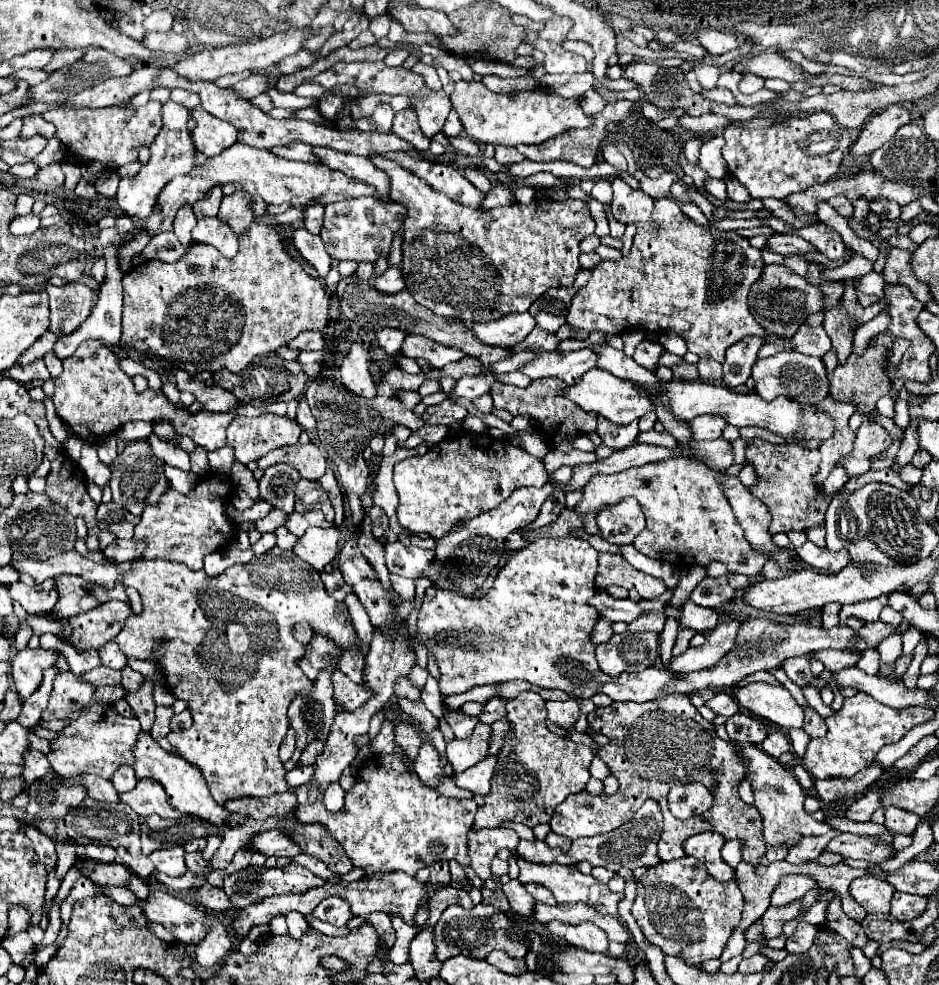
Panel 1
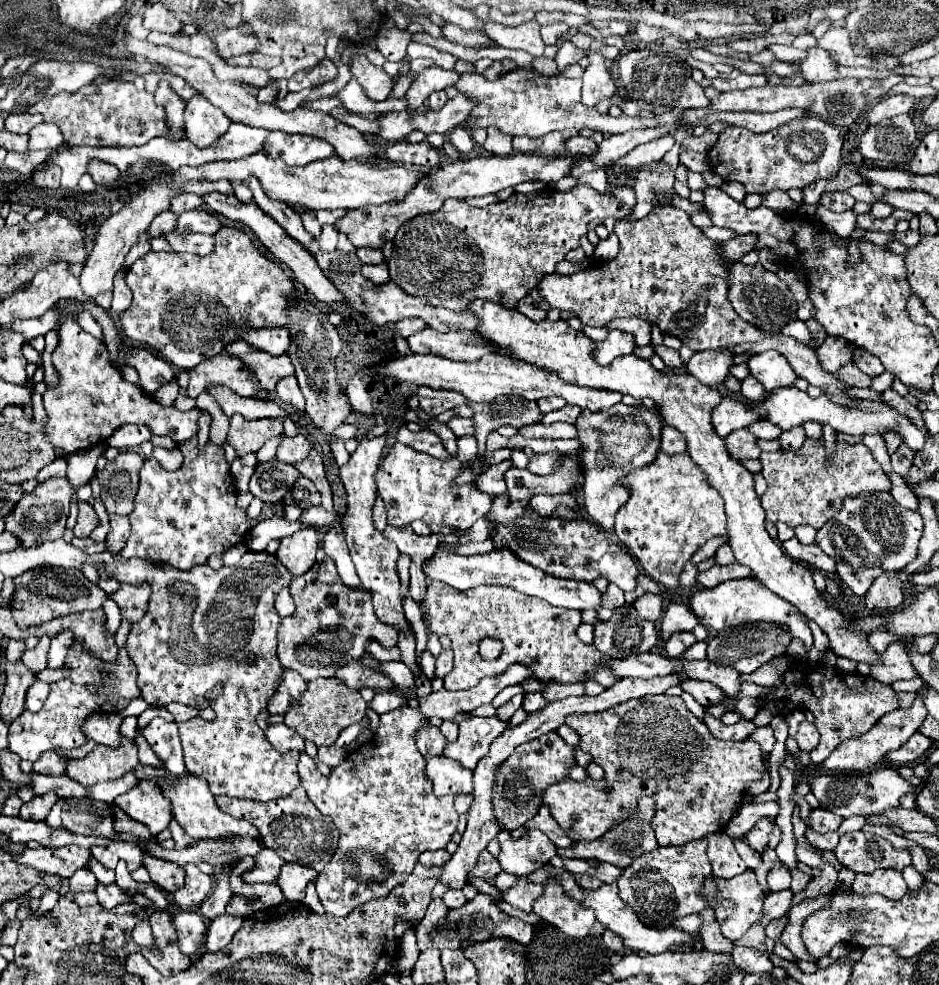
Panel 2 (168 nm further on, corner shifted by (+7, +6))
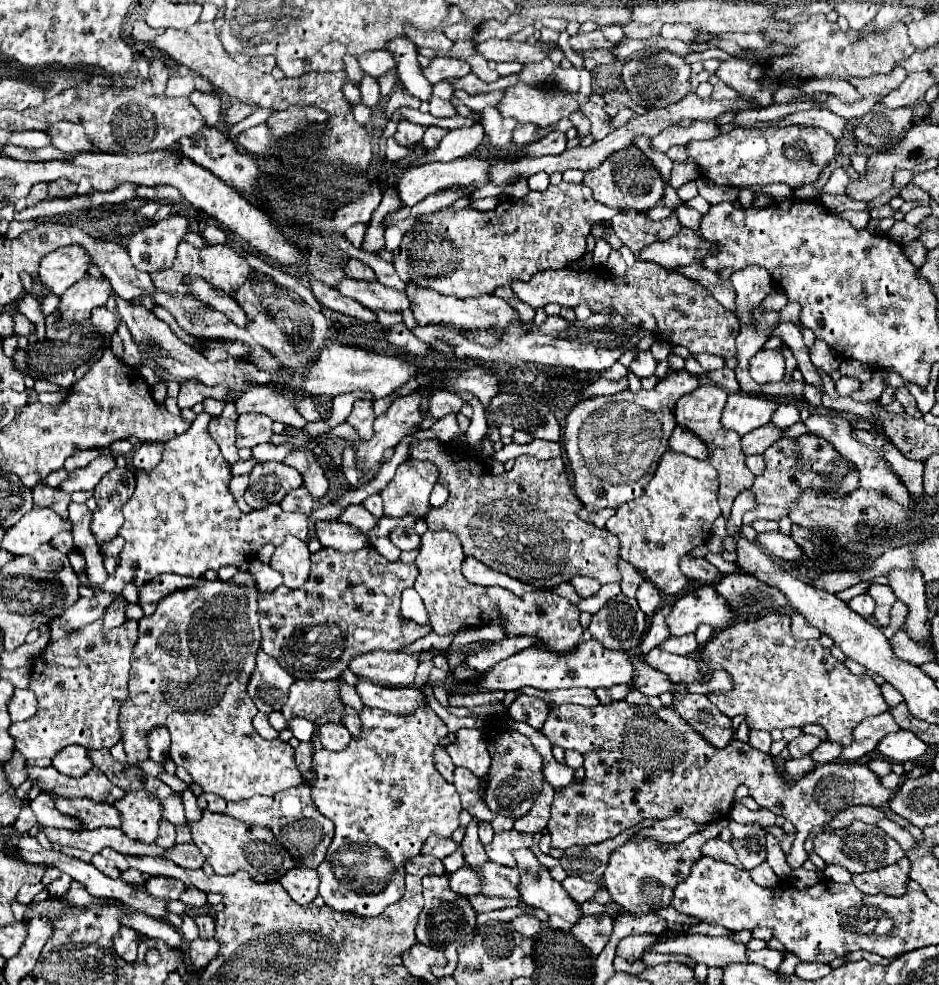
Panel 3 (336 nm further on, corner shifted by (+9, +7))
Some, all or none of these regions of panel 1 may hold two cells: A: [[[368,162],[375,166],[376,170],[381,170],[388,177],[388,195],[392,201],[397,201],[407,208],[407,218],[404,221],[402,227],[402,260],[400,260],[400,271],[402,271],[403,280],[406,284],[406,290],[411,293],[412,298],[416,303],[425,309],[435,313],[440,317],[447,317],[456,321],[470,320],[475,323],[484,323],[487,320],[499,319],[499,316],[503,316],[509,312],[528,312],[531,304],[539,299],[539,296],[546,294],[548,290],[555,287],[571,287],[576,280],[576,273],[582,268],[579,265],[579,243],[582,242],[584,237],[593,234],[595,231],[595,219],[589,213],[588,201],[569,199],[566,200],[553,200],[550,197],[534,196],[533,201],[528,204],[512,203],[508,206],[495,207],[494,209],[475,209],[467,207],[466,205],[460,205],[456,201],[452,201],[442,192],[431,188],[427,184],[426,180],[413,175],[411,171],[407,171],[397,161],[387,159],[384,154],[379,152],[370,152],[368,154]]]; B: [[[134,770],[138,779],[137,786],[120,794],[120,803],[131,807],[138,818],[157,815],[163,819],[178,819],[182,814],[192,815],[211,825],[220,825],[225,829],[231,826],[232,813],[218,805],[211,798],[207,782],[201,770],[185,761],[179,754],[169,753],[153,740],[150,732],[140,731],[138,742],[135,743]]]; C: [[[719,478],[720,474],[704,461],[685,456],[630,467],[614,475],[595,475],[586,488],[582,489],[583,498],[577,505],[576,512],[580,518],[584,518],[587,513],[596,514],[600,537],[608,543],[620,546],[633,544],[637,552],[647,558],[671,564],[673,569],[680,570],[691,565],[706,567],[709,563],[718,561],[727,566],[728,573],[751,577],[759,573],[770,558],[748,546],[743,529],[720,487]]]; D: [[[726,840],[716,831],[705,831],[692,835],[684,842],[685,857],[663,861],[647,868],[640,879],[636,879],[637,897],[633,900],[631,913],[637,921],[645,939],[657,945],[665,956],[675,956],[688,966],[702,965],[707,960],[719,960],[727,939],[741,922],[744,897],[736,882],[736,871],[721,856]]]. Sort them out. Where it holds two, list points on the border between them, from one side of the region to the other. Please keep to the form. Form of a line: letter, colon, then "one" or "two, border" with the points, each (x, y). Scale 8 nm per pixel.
A: one
B: two, border (138, 780), (140, 778), (153, 778), (157, 781), (165, 792), (168, 804), (181, 814)
C: two, border (596, 514), (604, 506), (632, 497), (640, 506), (645, 522), (633, 543)
D: two, border (686, 856), (693, 855), (697, 858), (716, 880), (735, 880)

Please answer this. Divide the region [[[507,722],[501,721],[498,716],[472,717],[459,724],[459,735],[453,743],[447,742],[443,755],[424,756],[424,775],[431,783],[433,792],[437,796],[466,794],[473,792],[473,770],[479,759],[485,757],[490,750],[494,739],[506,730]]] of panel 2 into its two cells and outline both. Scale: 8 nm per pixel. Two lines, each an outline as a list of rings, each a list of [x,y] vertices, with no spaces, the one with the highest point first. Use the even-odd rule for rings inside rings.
[[[498,716],[472,717],[459,724],[459,735],[453,743],[447,742],[443,755],[458,762],[466,769],[474,770],[479,759],[485,757],[494,739],[506,730],[507,722]]]
[[[444,755],[424,756],[424,775],[437,796],[473,792],[473,770]]]

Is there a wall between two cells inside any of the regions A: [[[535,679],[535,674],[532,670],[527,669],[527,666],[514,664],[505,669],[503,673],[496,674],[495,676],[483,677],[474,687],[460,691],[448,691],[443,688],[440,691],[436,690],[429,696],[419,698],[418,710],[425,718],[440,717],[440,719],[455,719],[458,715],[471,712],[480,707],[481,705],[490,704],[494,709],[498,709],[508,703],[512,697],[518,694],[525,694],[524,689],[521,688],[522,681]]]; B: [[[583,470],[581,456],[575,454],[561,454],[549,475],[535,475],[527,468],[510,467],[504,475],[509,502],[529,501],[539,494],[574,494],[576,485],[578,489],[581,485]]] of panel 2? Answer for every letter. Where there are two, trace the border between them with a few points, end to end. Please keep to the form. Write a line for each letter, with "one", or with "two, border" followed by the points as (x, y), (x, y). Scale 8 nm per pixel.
A: two, border (520, 684), (508, 685), (491, 702)
B: one

